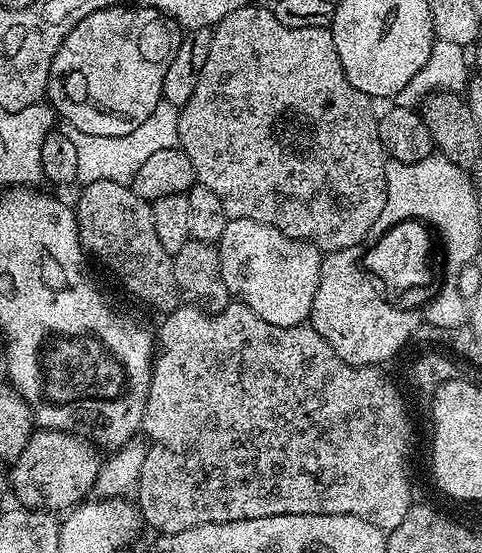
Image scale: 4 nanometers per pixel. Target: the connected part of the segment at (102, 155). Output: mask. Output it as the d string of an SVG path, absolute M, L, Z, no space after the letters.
M161 101L154 109L154 113L150 113L150 117L146 117L146 121L142 121L142 125L134 129L134 133L126 133L122 137L98 137L82 133L74 129L74 125L65 122L61 122L58 129L74 144L74 150L78 152L78 180L81 184L114 181L128 185L138 173L138 169L142 169L146 157L158 153L158 149L170 149L179 144L179 120L178 108Z

